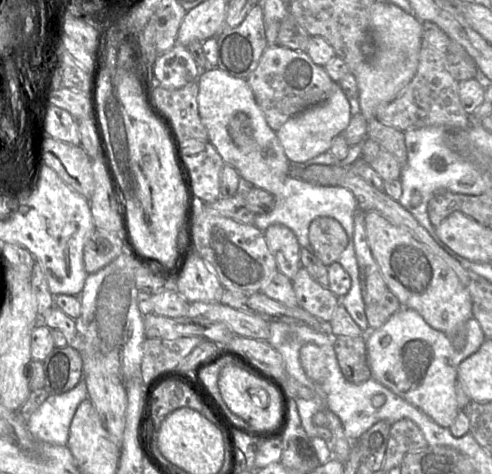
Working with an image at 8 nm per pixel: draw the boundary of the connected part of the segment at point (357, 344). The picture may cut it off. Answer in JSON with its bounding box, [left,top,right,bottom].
[333,336,372,384]

